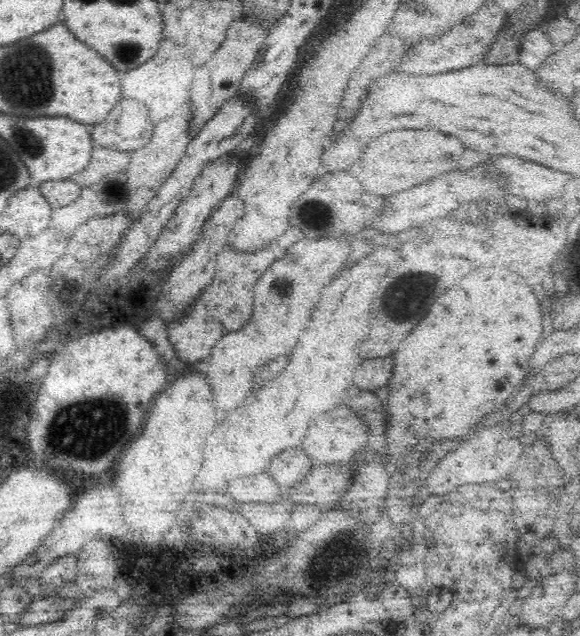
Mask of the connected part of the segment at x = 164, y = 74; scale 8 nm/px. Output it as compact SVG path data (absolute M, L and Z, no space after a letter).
M164 40L160 44L158 56L154 60L148 60L148 64L142 64L140 68L126 72L122 76L122 94L126 98L134 98L144 102L150 108L152 122L160 122L170 118L190 98L190 84L192 84L192 72L184 72L188 68L182 68L182 62L188 58L184 48Z

